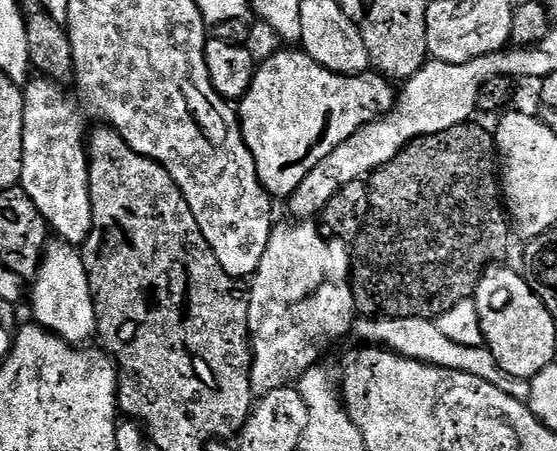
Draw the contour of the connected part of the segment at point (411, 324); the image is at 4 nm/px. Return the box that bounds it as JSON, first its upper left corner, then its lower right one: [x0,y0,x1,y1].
[368,319,531,402]

